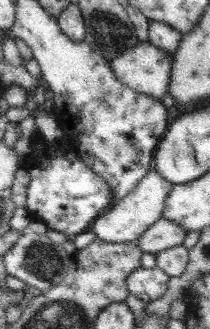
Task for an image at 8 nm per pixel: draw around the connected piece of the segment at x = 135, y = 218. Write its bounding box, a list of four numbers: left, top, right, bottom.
[92,170,173,243]

